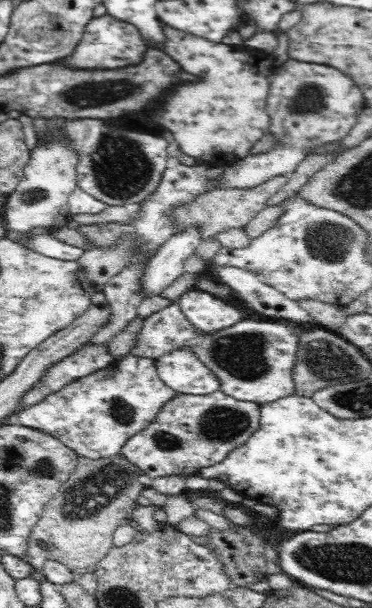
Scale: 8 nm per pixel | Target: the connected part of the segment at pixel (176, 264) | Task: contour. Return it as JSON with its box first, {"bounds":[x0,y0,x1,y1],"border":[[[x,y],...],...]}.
{"bounds":[144,226,202,297],"border":[[[188,226],[176,232],[149,259],[145,270],[144,297],[160,294],[184,272],[184,263],[202,243],[202,230]]]}

